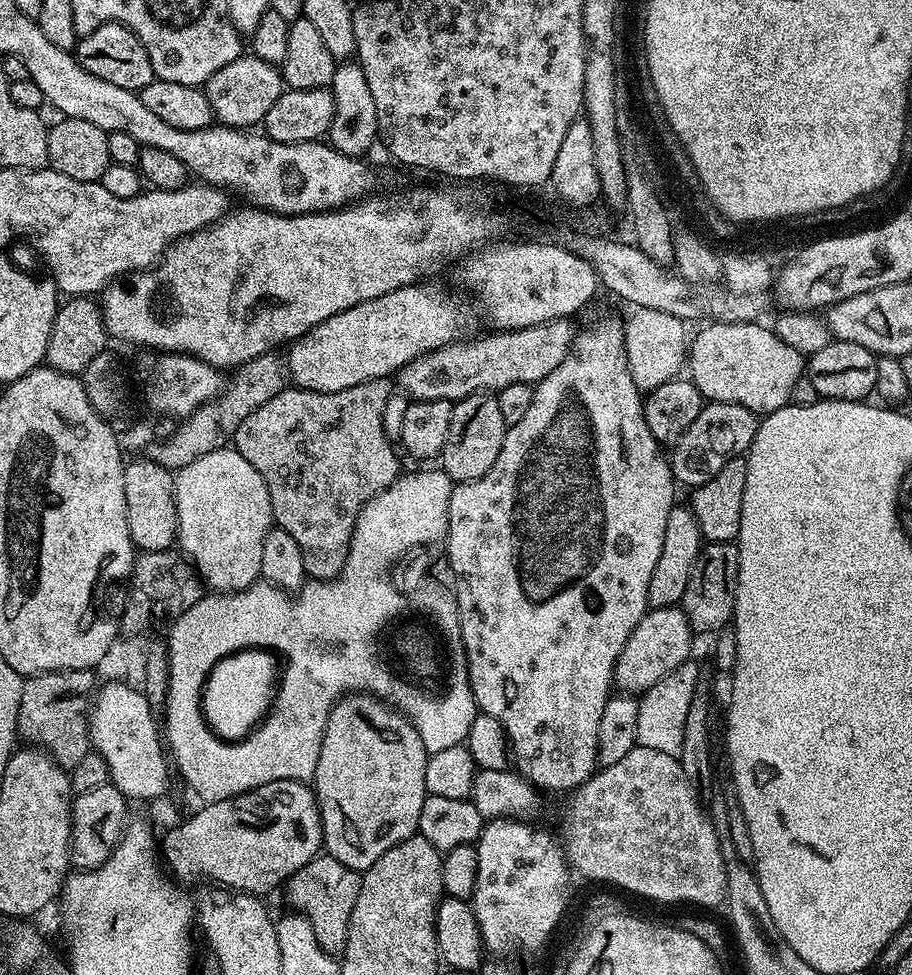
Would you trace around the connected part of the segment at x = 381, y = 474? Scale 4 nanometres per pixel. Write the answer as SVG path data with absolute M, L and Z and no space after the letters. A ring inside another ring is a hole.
M388 378L362 382L358 386L350 386L350 390L338 390L337 392L315 392L309 388L289 386L282 394L270 398L270 402L258 406L258 410L254 410L254 414L250 414L250 418L246 418L246 422L242 422L242 426L238 426L234 437L236 452L242 454L242 458L246 458L246 462L250 462L250 466L254 466L254 470L258 470L258 474L262 474L262 482L266 482L266 490L270 490L270 506L275 527L286 530L286 534L290 534L290 538L294 538L294 542L298 542L298 550L302 550L304 571L313 581L327 582L335 580L339 576L348 557L348 547L352 541L352 531L356 525L356 519L363 510L364 504L370 502L379 492L384 492L393 484L396 477L401 475L402 467L400 468L400 460L396 457L397 449L384 429L386 402L393 390L393 381Z

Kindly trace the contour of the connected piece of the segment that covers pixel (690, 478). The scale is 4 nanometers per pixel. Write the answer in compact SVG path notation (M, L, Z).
M705 403L698 418L694 418L694 422L690 422L688 429L671 445L672 479L677 485L689 484L689 489L695 490L698 485L710 482L710 478L714 478L714 474L718 474L728 460L744 456L757 435L757 413L746 410L746 406Z

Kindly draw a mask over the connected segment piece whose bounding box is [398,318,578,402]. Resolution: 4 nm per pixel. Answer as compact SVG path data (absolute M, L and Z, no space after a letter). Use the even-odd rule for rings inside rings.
M551 320L538 326L526 326L515 330L496 330L493 336L484 336L481 340L469 338L455 344L427 352L414 362L400 369L399 387L412 400L451 400L466 398L475 392L499 390L514 382L540 383L554 366L558 366L566 354L572 350L572 343L578 336L572 329L573 321Z

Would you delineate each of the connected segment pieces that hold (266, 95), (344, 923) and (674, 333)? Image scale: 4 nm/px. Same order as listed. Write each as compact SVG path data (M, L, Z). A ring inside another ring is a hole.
M241 54L237 60L230 62L230 66L222 66L222 70L218 70L203 85L203 92L208 95L208 101L212 107L212 115L225 128L239 128L241 130L251 129L251 124L259 125L263 121L264 115L270 110L270 106L274 106L274 102L278 102L278 98L286 91L286 85L281 69L274 64L268 64L262 58L251 54Z
M318 854L286 882L291 907L299 910L310 922L310 926L314 926L314 934L322 950L326 950L326 954L337 958L344 955L350 914L354 914L354 902L358 902L360 878L361 873L342 866L342 862L338 862L332 856Z
M636 308L628 316L628 321L622 327L624 338L624 353L626 362L630 370L630 378L634 386L640 389L641 393L652 392L658 386L666 382L677 379L685 371L686 357L690 347L690 332L687 332L685 321L674 318L674 314L662 314L662 310L646 310L645 308Z

